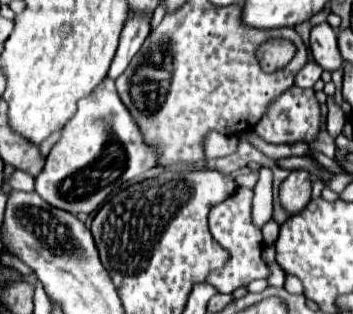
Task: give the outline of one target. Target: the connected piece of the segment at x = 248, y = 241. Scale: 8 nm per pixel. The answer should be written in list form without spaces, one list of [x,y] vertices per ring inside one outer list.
[[[238,188],[232,198],[220,202],[210,212],[210,232],[230,252],[230,260],[224,268],[214,270],[206,282],[216,286],[218,292],[224,292],[224,294],[230,294],[240,286],[248,286],[252,280],[270,276],[270,268],[260,258],[264,248],[262,232],[252,224],[252,196],[254,196],[252,190]]]

